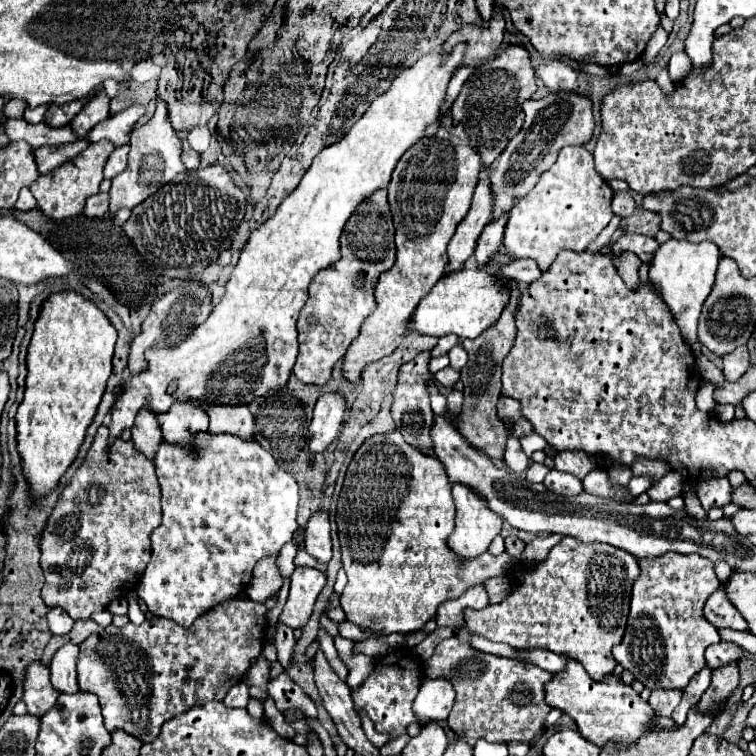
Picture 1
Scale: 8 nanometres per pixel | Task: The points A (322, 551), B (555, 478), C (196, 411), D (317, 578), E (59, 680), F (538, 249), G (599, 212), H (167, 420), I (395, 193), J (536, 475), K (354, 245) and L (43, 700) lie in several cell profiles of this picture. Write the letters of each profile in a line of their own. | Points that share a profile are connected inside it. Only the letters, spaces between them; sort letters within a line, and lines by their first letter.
A
B
C H
D
E
F G
I
J
K
L

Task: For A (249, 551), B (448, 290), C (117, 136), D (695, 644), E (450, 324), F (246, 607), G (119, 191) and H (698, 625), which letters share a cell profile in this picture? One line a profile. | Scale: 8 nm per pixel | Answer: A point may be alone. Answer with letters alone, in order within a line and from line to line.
A
B E
C
D H
F
G

